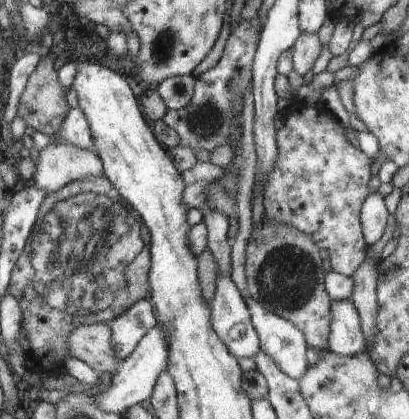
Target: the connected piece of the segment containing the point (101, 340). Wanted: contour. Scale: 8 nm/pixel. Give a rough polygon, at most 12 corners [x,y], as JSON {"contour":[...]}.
{"contour":[[82,324],[70,355],[98,375],[120,365],[109,324]]}

